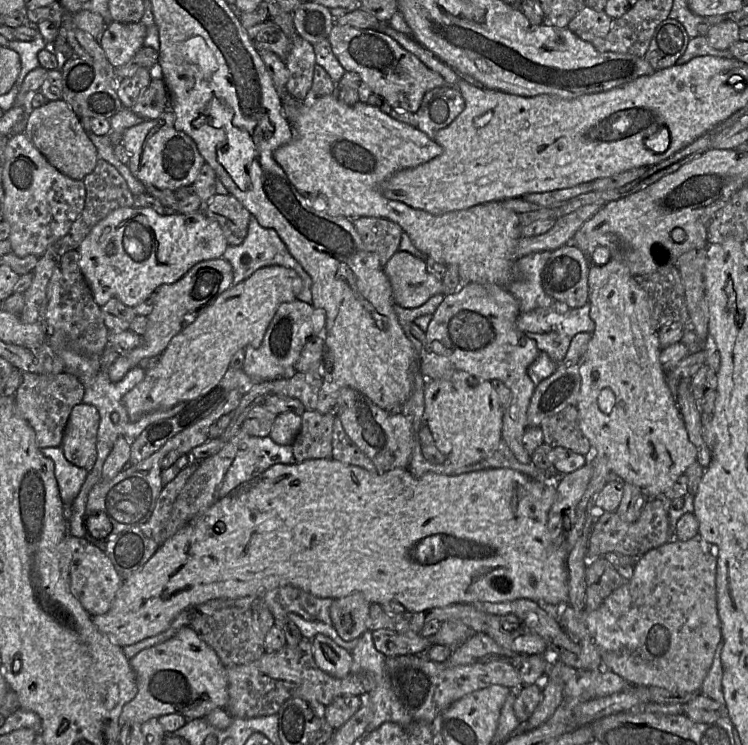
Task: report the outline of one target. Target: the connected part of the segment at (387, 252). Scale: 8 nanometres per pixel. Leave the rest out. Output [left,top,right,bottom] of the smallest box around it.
[353,217,402,268]

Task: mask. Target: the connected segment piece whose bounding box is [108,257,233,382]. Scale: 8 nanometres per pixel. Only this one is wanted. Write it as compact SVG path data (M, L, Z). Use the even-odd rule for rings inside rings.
M224 258L204 260L193 265L186 274L172 284L163 284L155 291L156 299L152 312L147 315L147 328L142 343L128 354L118 356L108 369L109 379L118 382L129 370L147 360L158 359L170 340L182 331L219 294L232 287L233 269Z

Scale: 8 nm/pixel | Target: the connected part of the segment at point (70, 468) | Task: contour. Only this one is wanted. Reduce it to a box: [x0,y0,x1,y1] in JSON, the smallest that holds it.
[40,446,88,506]

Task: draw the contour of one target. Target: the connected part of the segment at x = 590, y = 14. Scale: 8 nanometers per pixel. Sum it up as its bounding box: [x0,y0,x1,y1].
[567,5,612,42]

